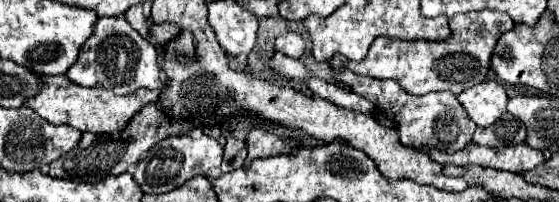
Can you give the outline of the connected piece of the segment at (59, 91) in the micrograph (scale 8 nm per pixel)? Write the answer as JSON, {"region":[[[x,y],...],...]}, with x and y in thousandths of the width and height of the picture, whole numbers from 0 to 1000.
{"region":[[[113,366],[106,376],[73,376],[77,386],[77,446],[63,465],[63,485],[52,485],[45,505],[48,535],[63,545],[73,584],[81,584],[91,614],[120,614],[145,653],[166,653],[166,663],[199,663],[220,644],[220,624],[231,614],[231,594],[267,505],[284,495],[284,446],[242,446],[227,475],[209,475],[199,446],[184,426],[152,436],[141,416],[131,416]]]}

